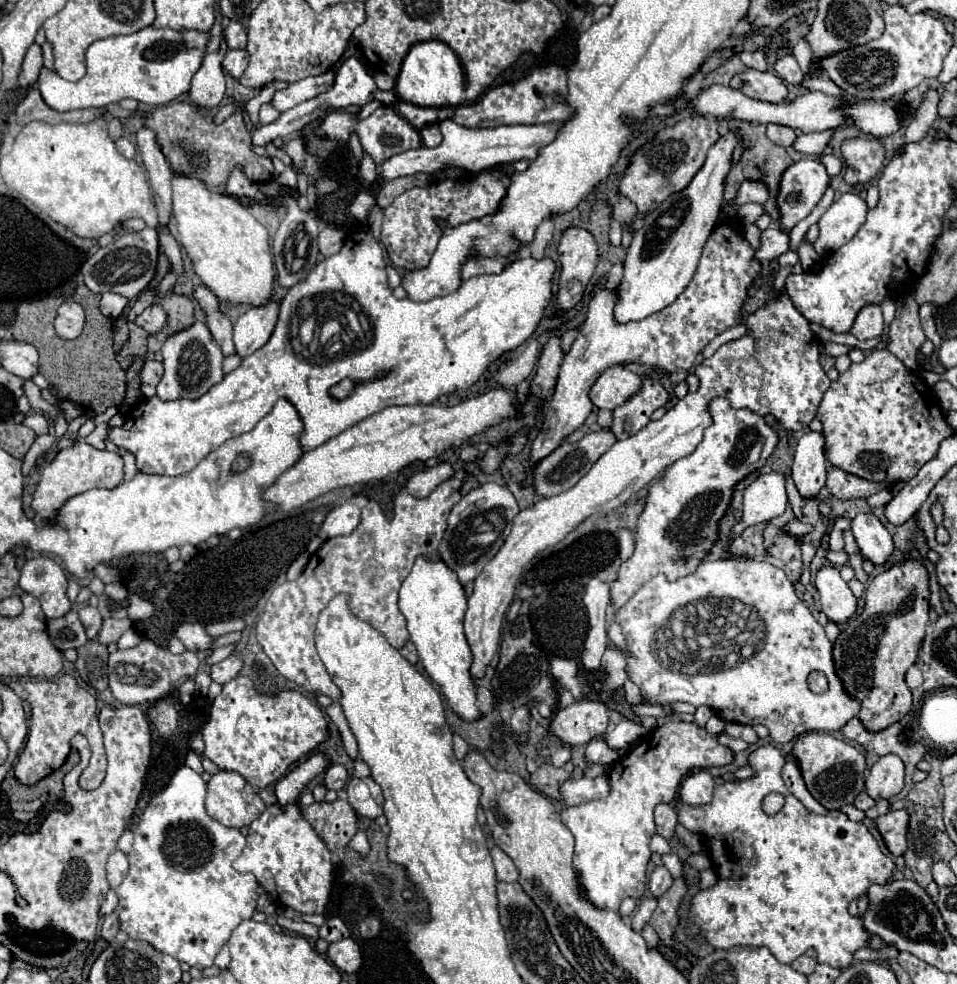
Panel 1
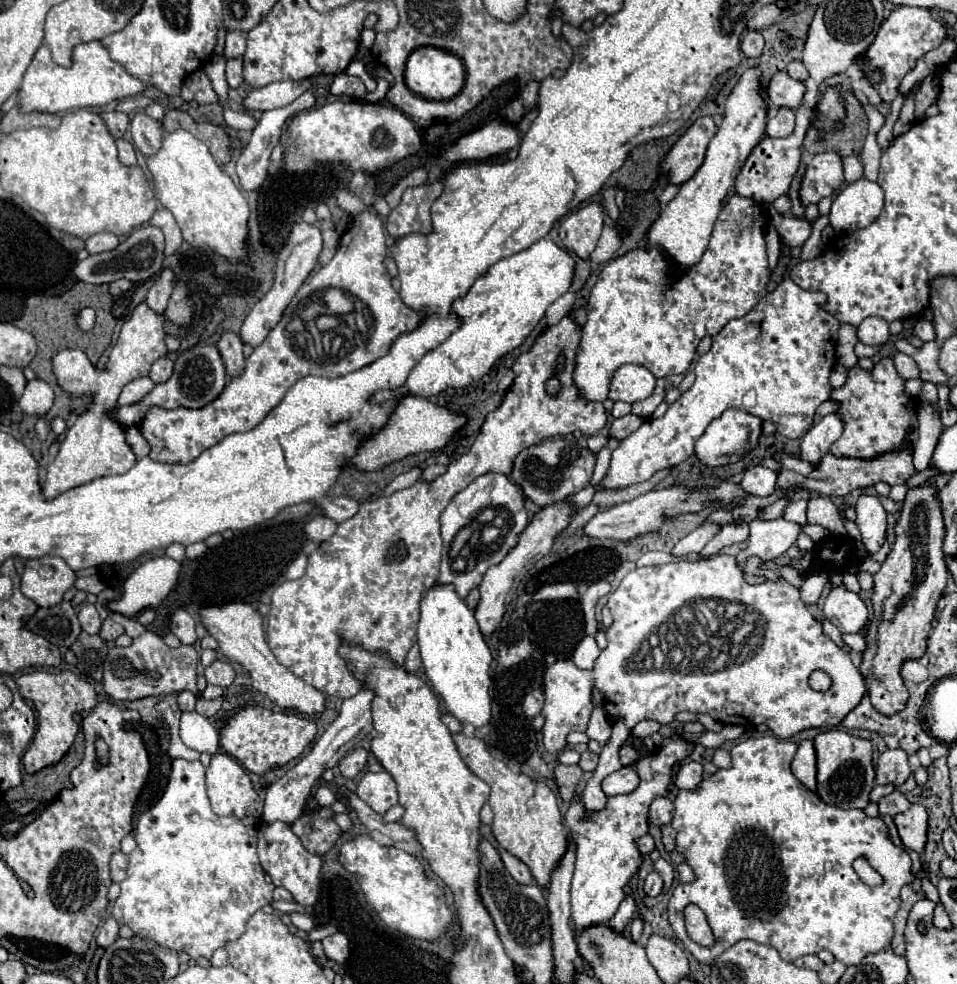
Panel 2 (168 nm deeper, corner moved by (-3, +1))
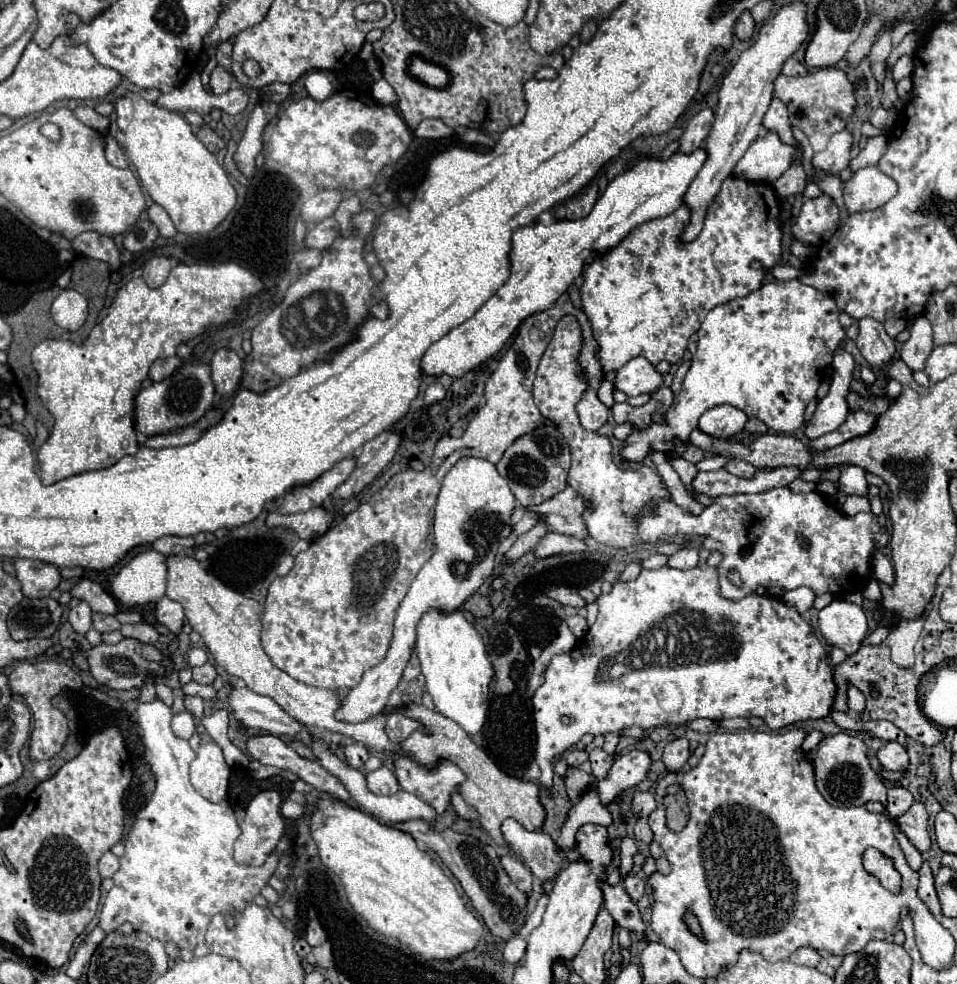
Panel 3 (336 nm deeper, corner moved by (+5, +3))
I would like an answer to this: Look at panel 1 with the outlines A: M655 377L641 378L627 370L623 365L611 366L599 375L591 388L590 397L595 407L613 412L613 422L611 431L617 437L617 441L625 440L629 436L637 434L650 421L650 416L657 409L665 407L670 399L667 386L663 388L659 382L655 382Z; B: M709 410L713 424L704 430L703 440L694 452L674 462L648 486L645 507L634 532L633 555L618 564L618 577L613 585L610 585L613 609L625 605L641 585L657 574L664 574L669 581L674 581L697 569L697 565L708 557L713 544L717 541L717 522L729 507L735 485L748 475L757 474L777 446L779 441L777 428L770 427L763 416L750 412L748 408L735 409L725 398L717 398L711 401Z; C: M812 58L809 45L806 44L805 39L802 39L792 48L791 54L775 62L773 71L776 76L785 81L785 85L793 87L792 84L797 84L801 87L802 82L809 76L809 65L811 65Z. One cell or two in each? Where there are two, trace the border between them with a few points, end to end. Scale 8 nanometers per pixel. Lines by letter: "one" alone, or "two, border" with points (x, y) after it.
A: two, border (643, 378), (637, 393), (611, 410)
B: one
C: two, border (792, 52), (798, 65), (807, 75)

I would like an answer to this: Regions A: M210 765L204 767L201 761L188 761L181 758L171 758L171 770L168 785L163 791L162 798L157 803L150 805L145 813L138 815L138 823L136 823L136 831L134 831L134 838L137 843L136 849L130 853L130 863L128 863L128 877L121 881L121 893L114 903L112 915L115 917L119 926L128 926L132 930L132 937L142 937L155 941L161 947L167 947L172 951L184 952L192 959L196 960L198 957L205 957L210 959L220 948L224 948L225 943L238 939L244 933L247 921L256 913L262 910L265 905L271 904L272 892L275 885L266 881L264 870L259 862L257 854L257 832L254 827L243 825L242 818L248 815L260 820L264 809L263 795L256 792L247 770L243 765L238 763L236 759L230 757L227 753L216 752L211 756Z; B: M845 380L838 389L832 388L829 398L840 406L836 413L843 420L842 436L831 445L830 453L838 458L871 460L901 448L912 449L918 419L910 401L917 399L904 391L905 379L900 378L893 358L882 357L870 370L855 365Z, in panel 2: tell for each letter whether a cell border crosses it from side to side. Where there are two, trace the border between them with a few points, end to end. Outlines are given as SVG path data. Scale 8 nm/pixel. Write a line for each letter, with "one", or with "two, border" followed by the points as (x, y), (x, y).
A: two, border (205, 767), (206, 796), (210, 803), (210, 808), (218, 815), (237, 816), (240, 820)
B: one

